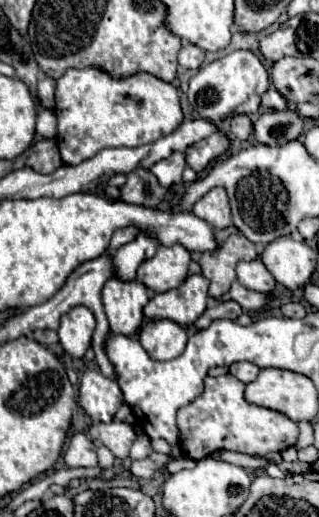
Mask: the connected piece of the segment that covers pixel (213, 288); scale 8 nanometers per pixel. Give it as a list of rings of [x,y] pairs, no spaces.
[[[229,225],[215,233],[217,249],[205,251],[201,255],[201,269],[203,275],[209,279],[209,295],[213,299],[221,297],[229,291],[231,283],[235,281],[235,265],[239,261],[253,261],[257,259],[255,245],[235,229],[235,225]]]

